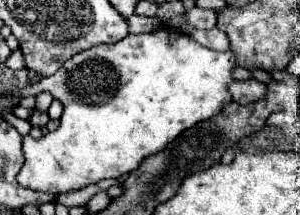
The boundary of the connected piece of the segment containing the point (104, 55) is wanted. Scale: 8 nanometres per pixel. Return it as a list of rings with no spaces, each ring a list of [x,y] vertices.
[[[163,27],[155,33],[127,35],[115,45],[91,47],[77,53],[55,75],[31,85],[33,89],[27,93],[37,95],[41,91],[49,91],[63,103],[63,115],[55,131],[45,133],[41,139],[25,137],[25,165],[17,175],[17,183],[57,197],[61,193],[93,185],[101,179],[121,177],[123,173],[135,171],[147,155],[163,151],[179,133],[199,121],[211,119],[225,103],[231,101],[227,85],[233,81],[231,71],[235,65],[235,55],[231,51],[213,51],[197,43],[191,35],[171,27]]]

